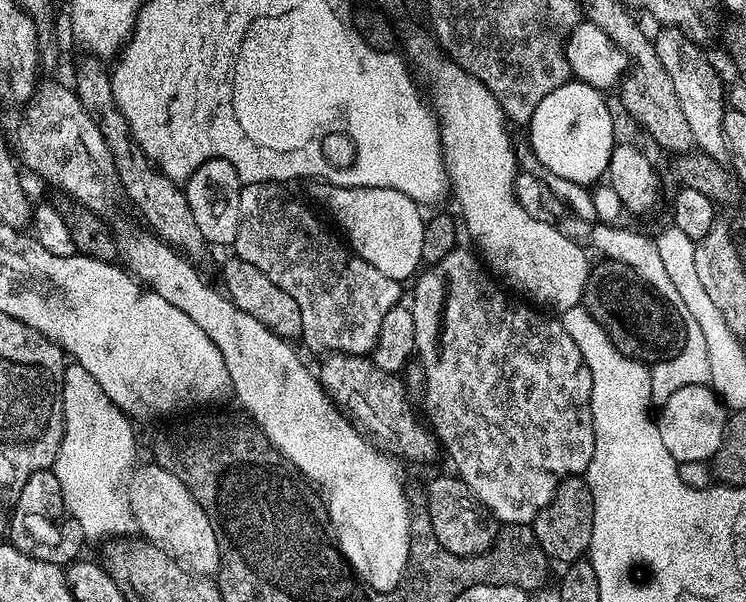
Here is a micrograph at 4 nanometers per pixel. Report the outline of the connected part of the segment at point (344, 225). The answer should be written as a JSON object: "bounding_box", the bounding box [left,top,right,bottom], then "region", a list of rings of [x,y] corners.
{"bounding_box":[316,182,426,282],"region":[[[320,182],[316,196],[336,219],[335,227],[342,233],[349,248],[361,256],[374,270],[401,282],[411,281],[422,268],[422,230],[426,219],[421,205],[406,198],[402,190],[389,188],[343,188]]]}

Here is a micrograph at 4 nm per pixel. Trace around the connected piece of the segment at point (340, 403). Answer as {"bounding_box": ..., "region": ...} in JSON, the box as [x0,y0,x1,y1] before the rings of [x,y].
{"bounding_box":[318,352,434,462],"region":[[[329,352],[318,367],[318,379],[336,407],[389,456],[401,462],[428,460],[432,456],[434,436],[412,413],[408,385],[397,373],[382,370],[368,356],[348,356]]]}

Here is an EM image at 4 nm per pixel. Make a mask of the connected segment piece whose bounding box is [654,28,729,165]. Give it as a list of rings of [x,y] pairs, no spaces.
[[[679,28],[660,30],[660,33],[655,33],[654,43],[658,58],[662,62],[662,70],[666,70],[666,74],[670,74],[674,94],[678,94],[678,106],[682,106],[682,114],[685,115],[686,122],[690,125],[690,132],[694,134],[695,147],[720,164],[727,165],[729,163],[728,147],[726,138],[722,134],[722,118],[726,111],[726,84],[720,81],[715,66],[708,61],[707,54],[700,49],[701,45],[692,37],[684,35]]]

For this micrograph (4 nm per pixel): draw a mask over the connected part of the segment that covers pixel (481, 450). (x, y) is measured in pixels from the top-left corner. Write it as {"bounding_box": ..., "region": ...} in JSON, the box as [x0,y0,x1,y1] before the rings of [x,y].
{"bounding_box":[410,246,594,525],"region":[[[457,246],[453,252],[446,254],[446,258],[442,258],[442,262],[425,267],[414,280],[416,289],[412,292],[410,307],[414,314],[415,355],[424,368],[422,397],[424,396],[424,408],[428,411],[427,423],[435,439],[439,443],[441,440],[445,450],[452,455],[452,464],[456,467],[453,468],[455,475],[459,476],[465,486],[494,513],[499,523],[531,525],[537,514],[548,505],[550,498],[554,498],[558,486],[567,476],[584,476],[588,471],[590,458],[594,456],[592,379],[590,370],[582,358],[582,350],[575,344],[574,338],[566,334],[563,323],[559,319],[551,320],[548,317],[551,315],[519,299],[508,300],[509,293],[493,279],[489,269],[478,259],[477,253],[472,252],[467,252],[464,246]]]}

